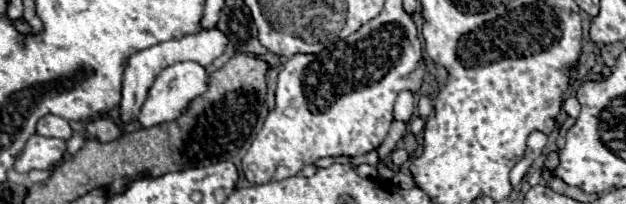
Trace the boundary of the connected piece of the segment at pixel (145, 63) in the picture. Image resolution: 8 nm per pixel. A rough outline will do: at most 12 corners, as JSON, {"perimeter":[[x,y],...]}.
{"perimeter":[[204,30],[128,58],[120,120],[138,118],[154,78],[166,66],[212,64],[228,38]]}

